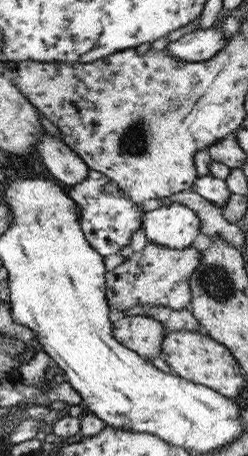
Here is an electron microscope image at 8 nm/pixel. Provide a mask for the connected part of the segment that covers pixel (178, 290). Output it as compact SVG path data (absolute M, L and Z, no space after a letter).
M149 242L143 251L126 257L124 262L107 273L108 305L113 317L125 315L124 310L136 308L140 304L151 306L168 306L175 310L190 304L191 291L189 280L200 266L201 253L189 247L183 250L172 250Z

